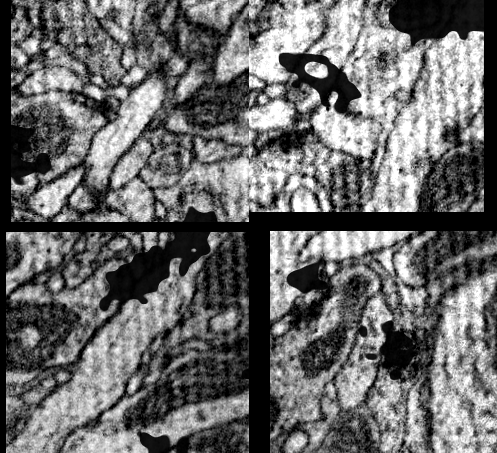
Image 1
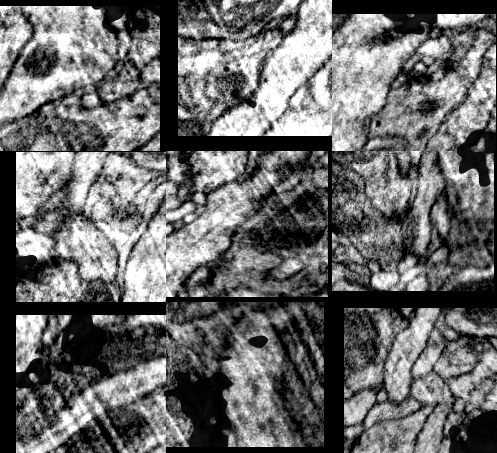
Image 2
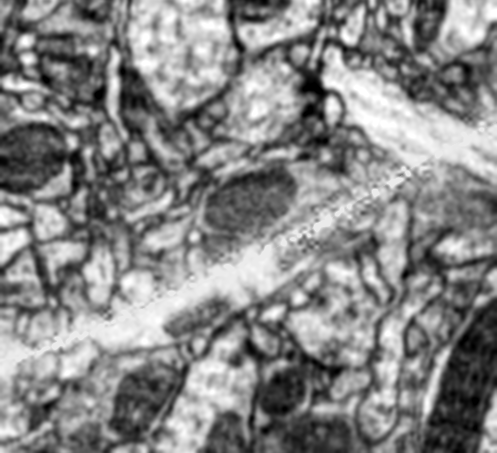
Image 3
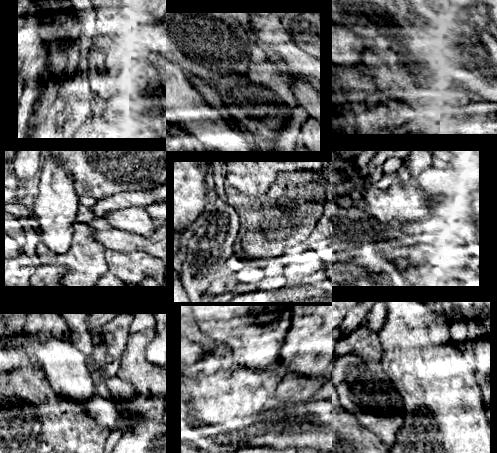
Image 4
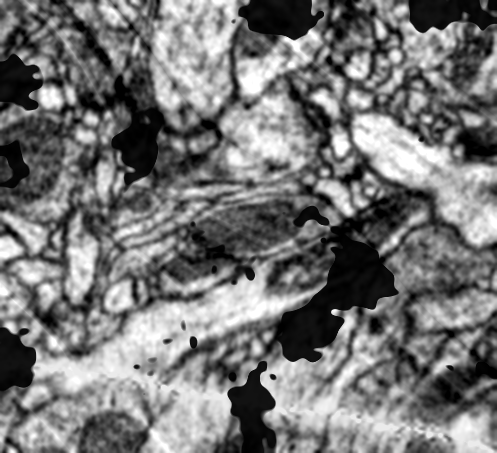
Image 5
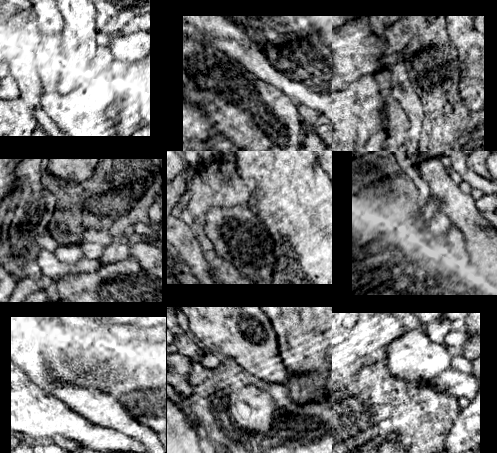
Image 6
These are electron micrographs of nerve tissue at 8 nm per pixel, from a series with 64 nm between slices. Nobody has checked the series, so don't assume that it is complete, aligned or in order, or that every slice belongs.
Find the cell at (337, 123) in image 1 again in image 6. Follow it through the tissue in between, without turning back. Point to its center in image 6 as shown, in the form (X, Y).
(366, 346)

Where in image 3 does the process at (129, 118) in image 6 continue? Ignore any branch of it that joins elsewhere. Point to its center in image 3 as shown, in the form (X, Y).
(42, 325)

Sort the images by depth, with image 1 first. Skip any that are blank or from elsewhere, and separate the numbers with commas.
1, 2, 6, 4, 5, 3

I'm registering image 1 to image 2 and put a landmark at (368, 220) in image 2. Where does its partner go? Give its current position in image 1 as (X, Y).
(82, 27)

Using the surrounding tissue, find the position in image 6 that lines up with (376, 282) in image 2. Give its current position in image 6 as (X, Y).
(82, 258)

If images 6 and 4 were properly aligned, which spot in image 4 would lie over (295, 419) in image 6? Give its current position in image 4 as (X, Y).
(286, 409)

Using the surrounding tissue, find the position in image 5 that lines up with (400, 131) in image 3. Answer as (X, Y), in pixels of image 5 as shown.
(410, 172)

